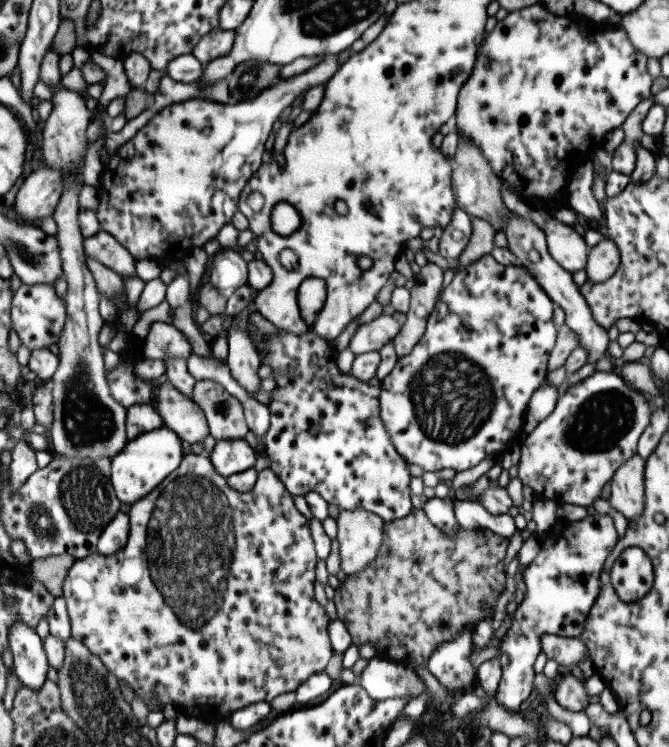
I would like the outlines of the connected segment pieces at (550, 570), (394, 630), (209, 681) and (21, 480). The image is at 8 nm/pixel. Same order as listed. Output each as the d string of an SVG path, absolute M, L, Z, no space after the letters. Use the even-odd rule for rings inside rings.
M595 513L582 520L567 521L560 534L536 533L535 538L539 539L542 549L524 570L526 595L520 604L512 607L511 627L498 646L500 653L497 659L502 667L502 676L496 699L508 710L518 711L535 689L533 666L542 652L540 635L570 638L578 637L583 631L587 614L600 594L601 570L620 536L609 514Z
M414 508L409 515L404 518L391 520L383 523L383 541L380 545L380 550L376 554L376 558L370 562L368 568L357 572L353 575L346 575L344 580L339 582L339 586L335 589L333 600L337 608L338 619L340 619L352 635L353 644L360 646L362 644L372 644L378 652L378 656L382 659L389 659L396 663L406 664L408 667L416 668L419 664L426 664L428 659L433 655L434 649L443 642L454 640L464 629L467 624L474 626L474 630L480 620L486 619L487 608L495 606L497 597L502 592L506 592L506 550L508 548L509 539L503 536L494 534L490 529L477 528L477 530L466 530L460 528L457 535L447 535L443 530L440 530L435 524L430 522L423 509Z
M187 451L178 469L138 503L130 504L128 516L128 542L114 555L104 556L96 552L84 559L76 559L64 579L62 597L71 622L71 637L80 644L84 643L92 654L98 656L107 670L118 680L124 680L144 703L156 699L163 706L177 706L180 714L186 717L215 722L221 718L228 718L239 708L256 702L270 703L281 694L296 692L310 675L324 671L333 656L327 631L331 619L326 615L324 607L314 598L315 570L319 559L309 529L309 520L296 509L294 496L286 491L284 483L272 469L266 468L258 473L256 485L249 492L239 492L228 487L226 477L216 472L208 456Z
M23 430L25 440L20 440L18 445L12 448L12 458L9 468L10 489L18 491L24 487L24 483L28 481L29 476L38 470L36 461L36 452L28 444L26 444L26 436L32 431Z

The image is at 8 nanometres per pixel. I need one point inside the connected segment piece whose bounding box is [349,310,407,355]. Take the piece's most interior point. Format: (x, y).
(370, 336)

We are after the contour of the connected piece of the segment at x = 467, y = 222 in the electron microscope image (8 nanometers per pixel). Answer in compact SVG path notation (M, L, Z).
M456 207L450 224L442 229L439 238L439 253L448 260L458 260L472 236L471 217L460 207Z

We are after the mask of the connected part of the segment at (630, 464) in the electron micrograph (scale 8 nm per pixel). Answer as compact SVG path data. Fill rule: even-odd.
M639 455L624 464L612 478L611 508L622 512L630 522L642 514L646 502L646 487L644 487L646 462Z

